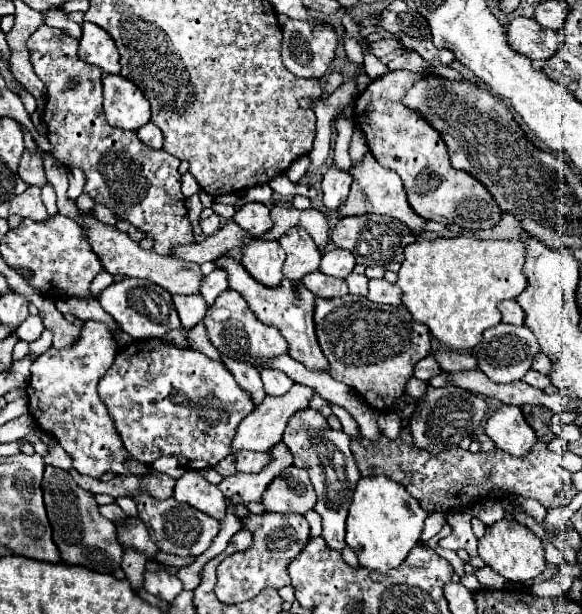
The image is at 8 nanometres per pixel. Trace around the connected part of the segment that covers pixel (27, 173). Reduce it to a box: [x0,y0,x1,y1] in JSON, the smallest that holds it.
[18,151,46,185]

